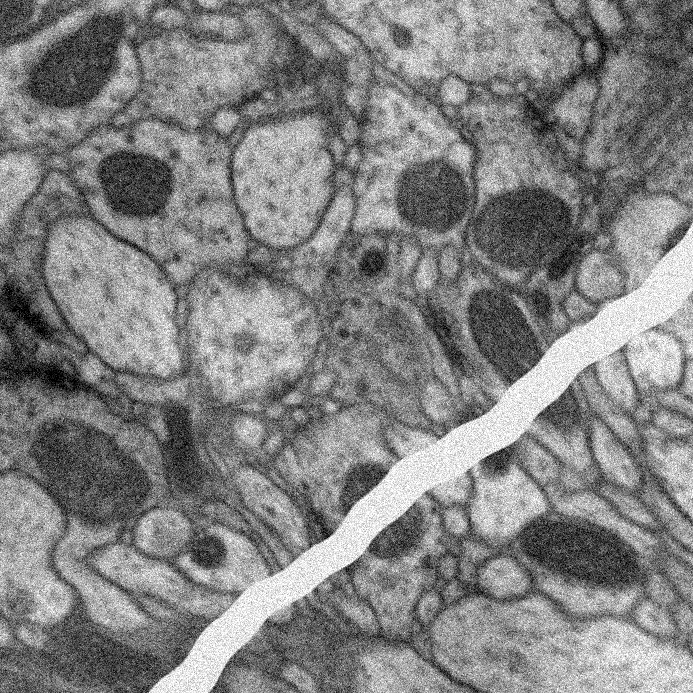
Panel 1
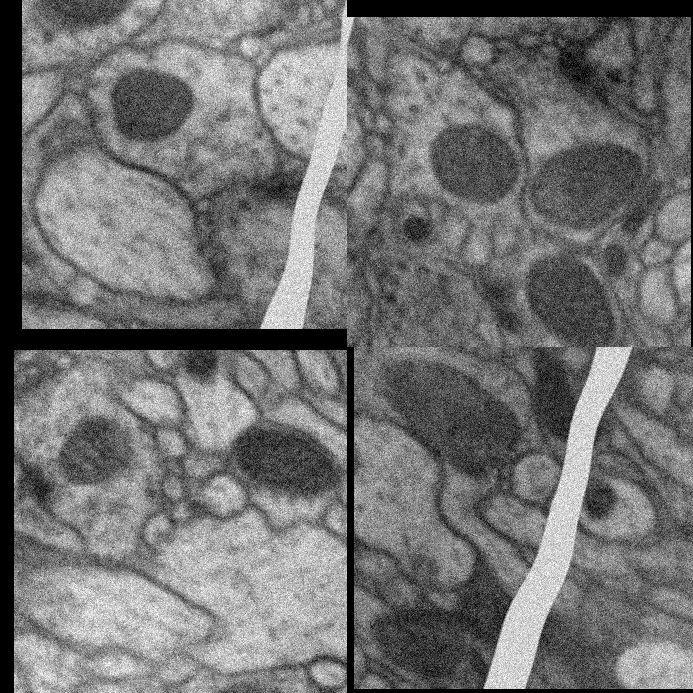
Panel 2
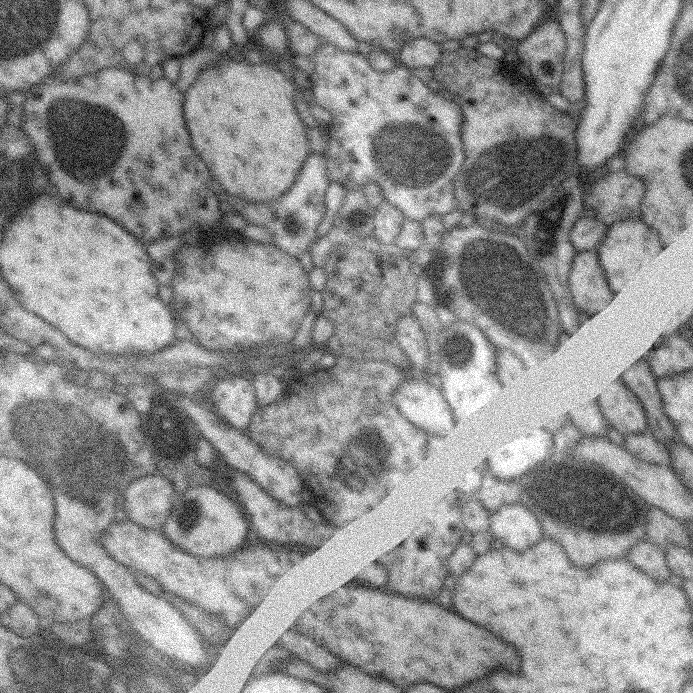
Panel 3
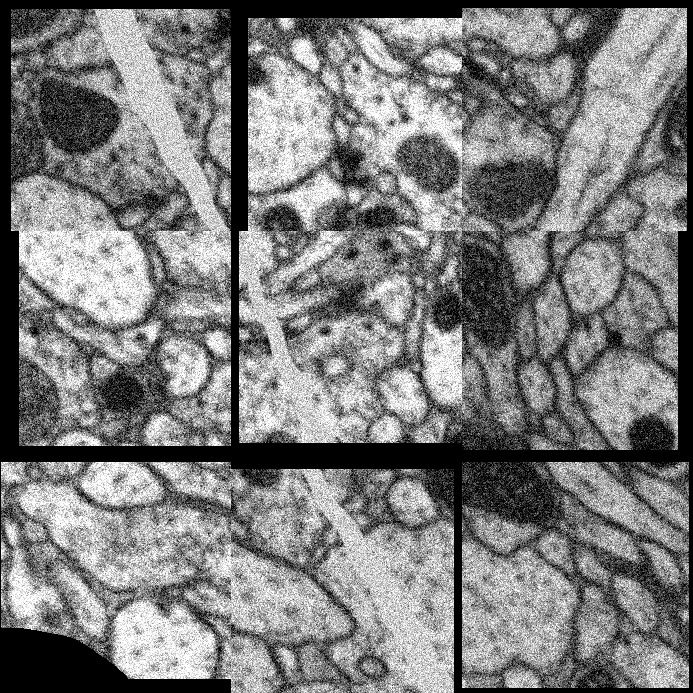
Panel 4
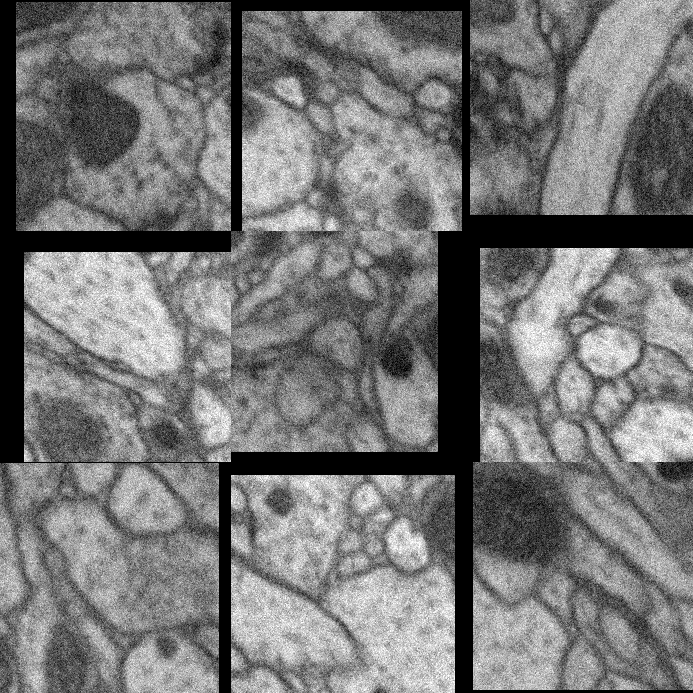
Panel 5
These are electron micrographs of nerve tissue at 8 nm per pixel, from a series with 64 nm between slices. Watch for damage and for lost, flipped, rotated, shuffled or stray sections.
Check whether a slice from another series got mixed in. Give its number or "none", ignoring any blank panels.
none

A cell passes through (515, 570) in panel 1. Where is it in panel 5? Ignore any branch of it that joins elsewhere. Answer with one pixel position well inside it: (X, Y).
(407, 547)

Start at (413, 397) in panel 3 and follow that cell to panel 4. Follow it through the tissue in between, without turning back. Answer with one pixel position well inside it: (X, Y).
(403, 393)

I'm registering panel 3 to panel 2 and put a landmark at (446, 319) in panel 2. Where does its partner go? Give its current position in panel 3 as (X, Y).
(385, 305)

